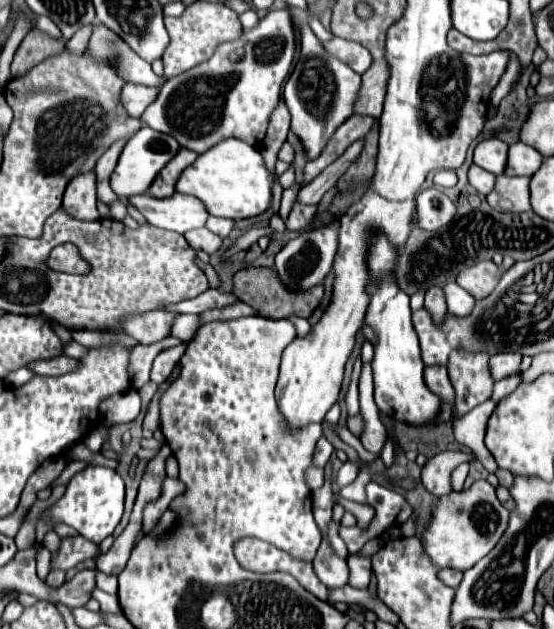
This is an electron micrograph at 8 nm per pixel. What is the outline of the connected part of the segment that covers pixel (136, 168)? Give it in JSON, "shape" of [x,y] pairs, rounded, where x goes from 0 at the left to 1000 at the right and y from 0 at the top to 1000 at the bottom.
{"shape":[[[256,200],[249,207],[249,213],[242,213],[242,219],[235,219],[235,226],[227,226],[217,251],[213,251],[213,264],[202,277],[202,302],[213,312],[245,312],[245,308],[260,308],[267,305],[274,286],[289,277],[289,270],[318,248],[318,242],[325,242],[325,229],[314,216],[307,213],[292,213],[285,207],[274,207],[271,200]]]}

